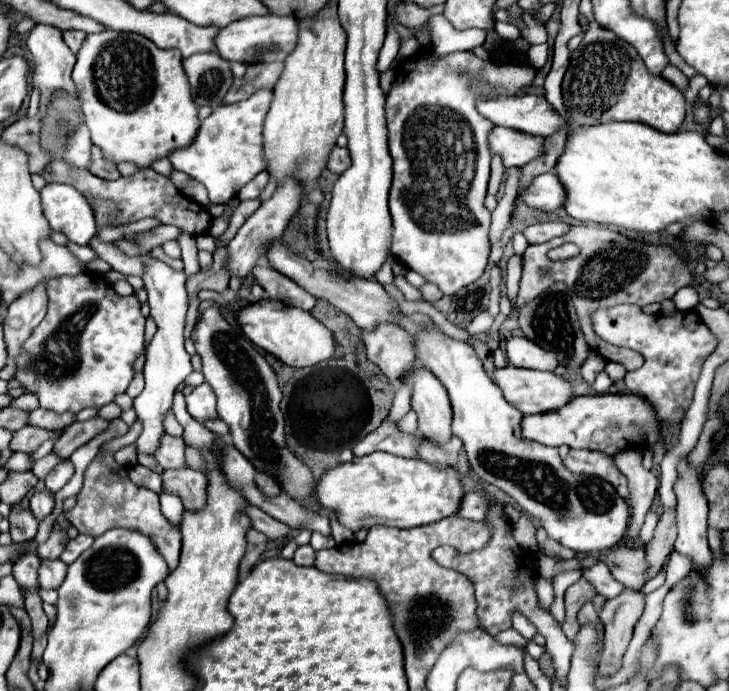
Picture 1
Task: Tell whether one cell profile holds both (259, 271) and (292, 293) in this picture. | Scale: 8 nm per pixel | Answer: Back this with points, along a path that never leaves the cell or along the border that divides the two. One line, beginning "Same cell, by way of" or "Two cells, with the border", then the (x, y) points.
Same cell, by way of (279, 279)

